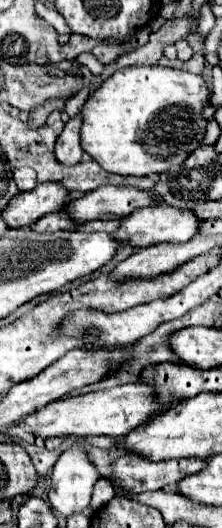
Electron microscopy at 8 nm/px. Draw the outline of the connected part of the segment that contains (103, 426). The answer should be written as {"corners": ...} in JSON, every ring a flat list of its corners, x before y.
{"corners":[[122,384,110,390,98,390,80,396,66,396,38,408,28,414,22,424,36,438,62,438,62,436,120,436,124,432,132,432,148,412,160,412,160,404,152,400,152,392,144,388,144,384]]}

